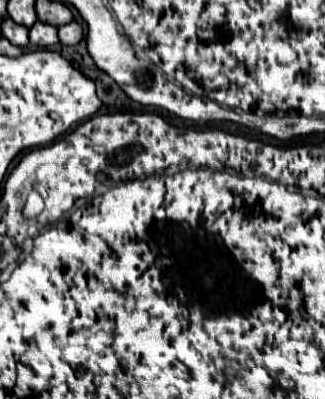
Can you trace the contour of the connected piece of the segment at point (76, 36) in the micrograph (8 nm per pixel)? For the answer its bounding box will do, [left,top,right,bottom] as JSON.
[58,21,84,45]

